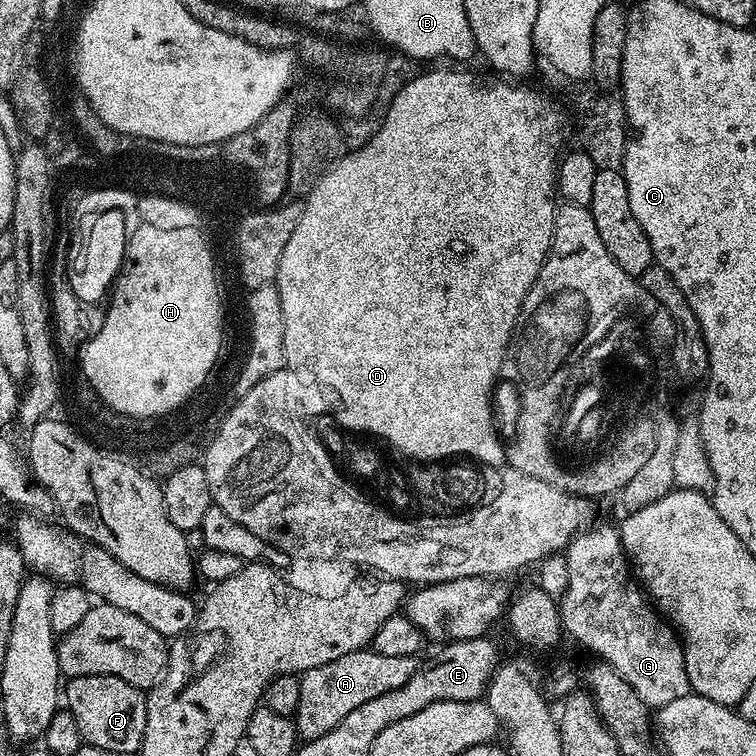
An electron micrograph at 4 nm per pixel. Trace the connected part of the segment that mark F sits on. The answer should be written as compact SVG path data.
M73 676L63 685L62 700L66 711L78 722L85 745L101 748L109 754L139 753L146 734L147 695L141 689L122 682L117 676Z

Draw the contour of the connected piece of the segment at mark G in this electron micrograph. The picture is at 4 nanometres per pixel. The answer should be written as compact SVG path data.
M600 524L597 528L589 527L572 537L566 555L570 580L563 596L558 600L563 631L567 635L569 632L582 647L597 652L600 655L597 657L603 663L614 666L614 670L618 670L618 674L622 674L622 678L626 678L626 682L634 686L634 694L638 694L638 698L642 698L642 702L647 704L649 709L661 708L666 702L674 702L674 698L689 695L692 687L686 678L684 645L673 625L661 619L657 609L649 603L645 593L638 587L630 571L630 561L624 554L619 531L608 524Z

